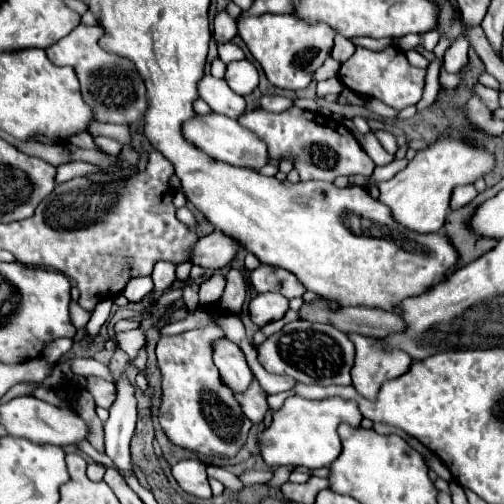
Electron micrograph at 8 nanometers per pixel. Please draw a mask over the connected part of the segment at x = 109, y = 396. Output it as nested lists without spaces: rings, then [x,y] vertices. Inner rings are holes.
[[[89,375],[87,377],[91,381],[91,393],[93,393],[93,399],[97,403],[97,407],[103,407],[103,409],[111,409],[111,405],[115,403],[117,399],[117,387],[111,383],[111,381],[105,381],[103,377],[95,377],[95,375]]]

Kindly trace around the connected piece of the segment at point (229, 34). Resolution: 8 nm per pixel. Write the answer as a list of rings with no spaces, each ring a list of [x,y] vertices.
[[[227,11],[217,13],[213,21],[213,41],[217,45],[223,45],[223,43],[229,43],[235,35],[237,35],[237,19],[229,17]]]

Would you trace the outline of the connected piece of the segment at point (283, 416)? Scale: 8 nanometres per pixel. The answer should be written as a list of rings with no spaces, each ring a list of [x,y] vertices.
[[[289,397],[285,399],[283,407],[273,413],[271,425],[257,435],[257,445],[263,461],[269,467],[283,467],[283,465],[295,465],[307,469],[327,467],[341,453],[341,441],[337,433],[339,423],[349,423],[353,427],[359,427],[361,419],[363,415],[359,413],[355,401],[345,401],[339,397],[331,397],[323,401]]]

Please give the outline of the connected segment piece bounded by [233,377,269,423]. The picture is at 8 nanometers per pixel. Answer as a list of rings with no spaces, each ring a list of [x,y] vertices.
[[[253,377],[253,383],[241,393],[233,393],[233,397],[237,399],[237,403],[241,403],[241,409],[245,411],[245,417],[251,419],[253,423],[263,421],[269,405],[267,405],[267,393],[261,389],[261,385],[257,383],[257,379]]]

